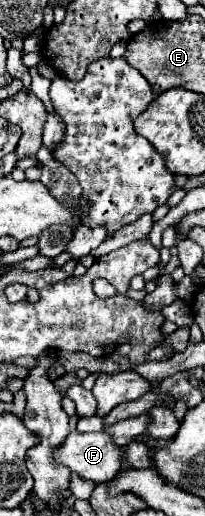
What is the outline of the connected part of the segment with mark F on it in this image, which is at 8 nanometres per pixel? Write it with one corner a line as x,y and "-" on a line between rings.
72,431
66,441
54,449
58,465
68,467
90,483
112,481
122,463
122,451
114,445
106,431
78,433

